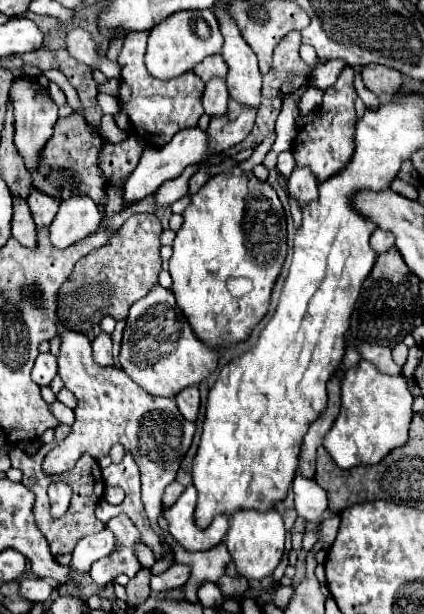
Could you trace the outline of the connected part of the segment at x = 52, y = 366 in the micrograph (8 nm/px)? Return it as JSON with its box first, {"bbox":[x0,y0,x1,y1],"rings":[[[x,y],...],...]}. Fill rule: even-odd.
{"bbox":[32,353,58,385],"rings":[[[42,353],[36,357],[34,369],[32,369],[32,381],[38,385],[50,385],[50,381],[58,373],[58,363],[56,357],[50,353]]]}

